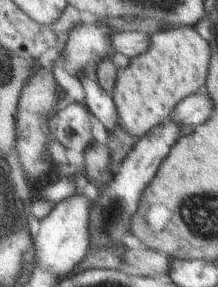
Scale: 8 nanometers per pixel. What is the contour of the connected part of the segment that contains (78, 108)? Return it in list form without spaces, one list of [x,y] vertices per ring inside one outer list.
[[[85,97],[82,101],[64,101],[61,103],[61,107],[58,113],[54,117],[54,121],[50,123],[52,127],[52,133],[64,143],[64,147],[75,149],[84,153],[92,143],[94,143],[94,123],[90,121],[92,119],[92,113],[89,107],[85,103]]]

